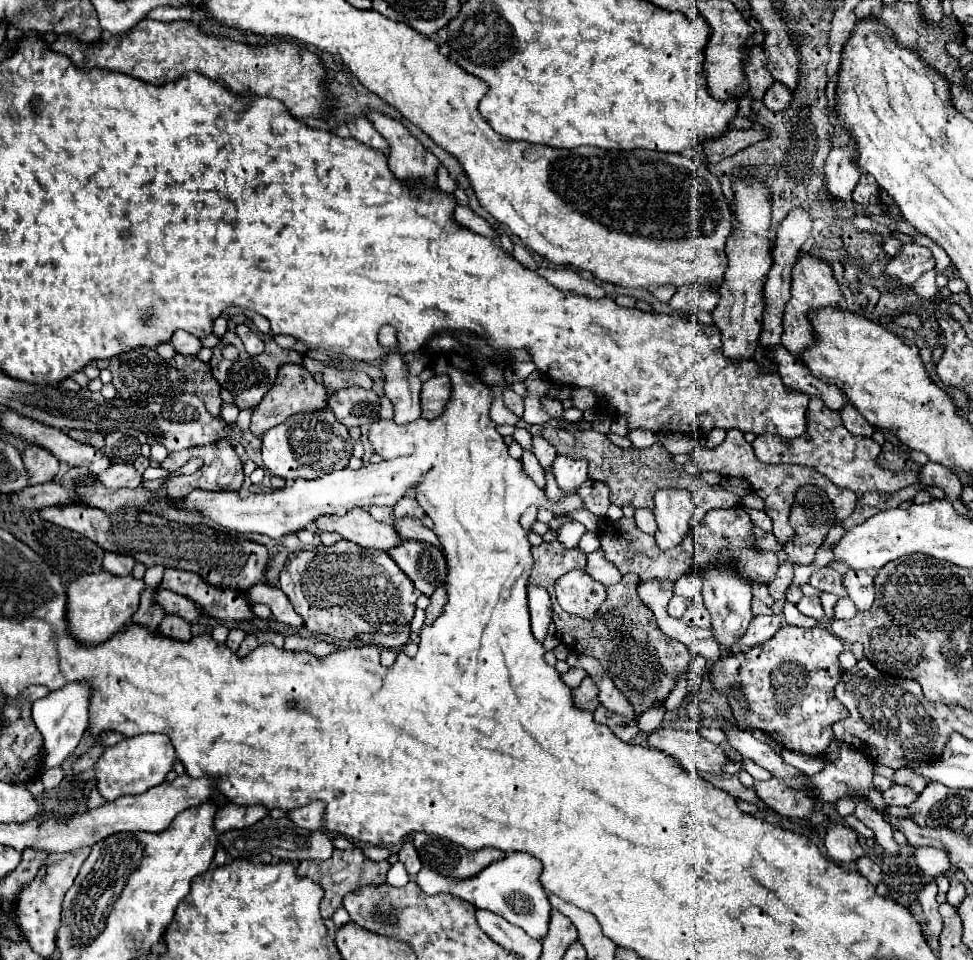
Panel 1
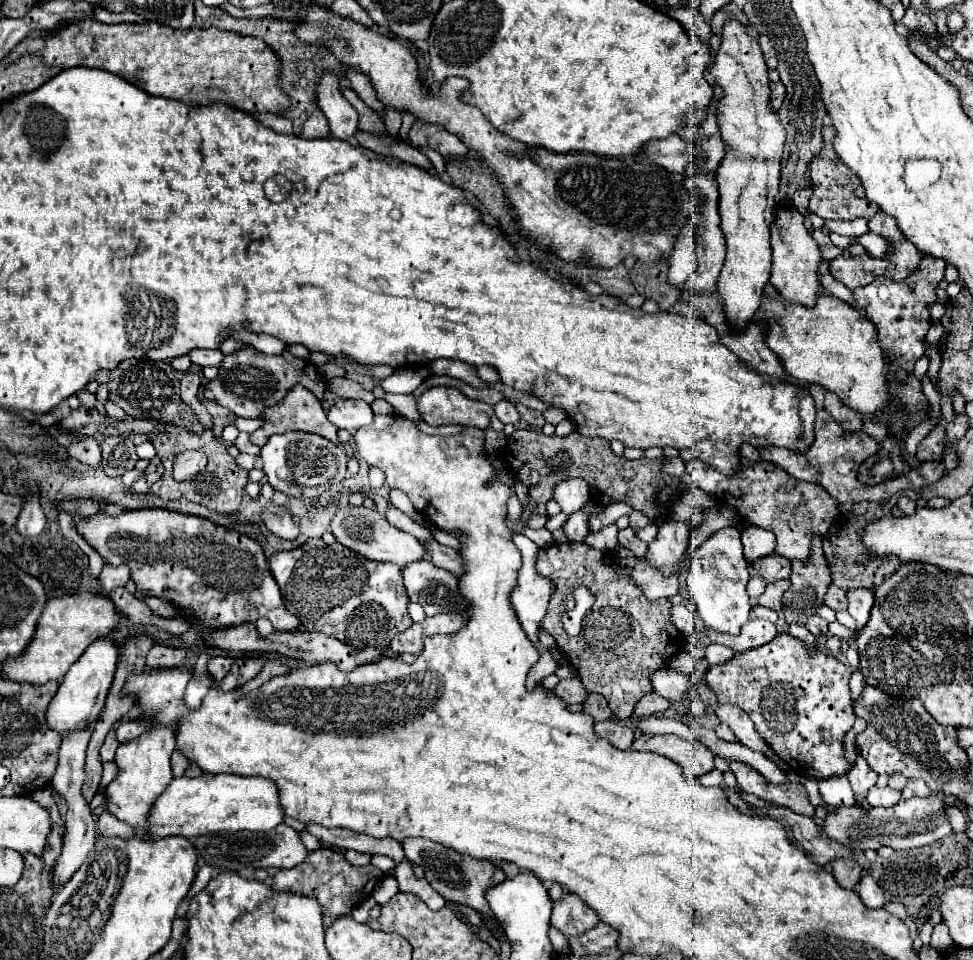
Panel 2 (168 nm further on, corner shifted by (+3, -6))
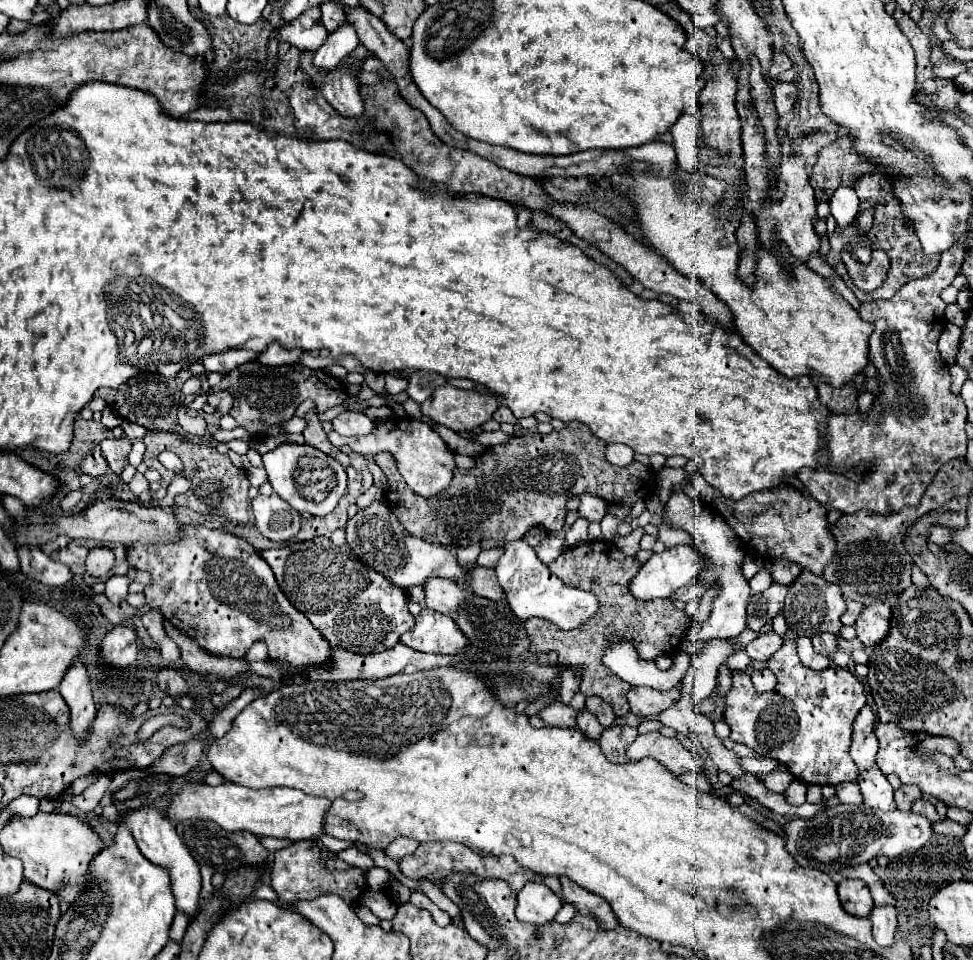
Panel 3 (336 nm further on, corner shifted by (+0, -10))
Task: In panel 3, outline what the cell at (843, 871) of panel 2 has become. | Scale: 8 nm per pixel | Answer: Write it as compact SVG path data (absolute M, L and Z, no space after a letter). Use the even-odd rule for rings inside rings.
M842 880L838 884L838 896L842 908L852 916L868 916L874 906L868 886L860 880Z

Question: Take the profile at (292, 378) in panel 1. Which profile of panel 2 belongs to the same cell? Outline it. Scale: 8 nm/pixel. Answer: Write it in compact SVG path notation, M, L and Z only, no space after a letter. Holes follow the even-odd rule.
M295 386L279 406L265 410L263 418L267 424L251 434L251 442L257 446L265 446L271 434L283 434L289 430L319 434L329 442L339 444L337 428L327 420L321 402L309 390L303 390L303 386Z

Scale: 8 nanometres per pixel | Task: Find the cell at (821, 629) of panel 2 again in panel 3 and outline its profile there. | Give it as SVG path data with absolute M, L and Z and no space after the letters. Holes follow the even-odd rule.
M818 634L818 636L812 638L812 644L824 656L832 656L836 652L836 638L834 638L834 634Z

